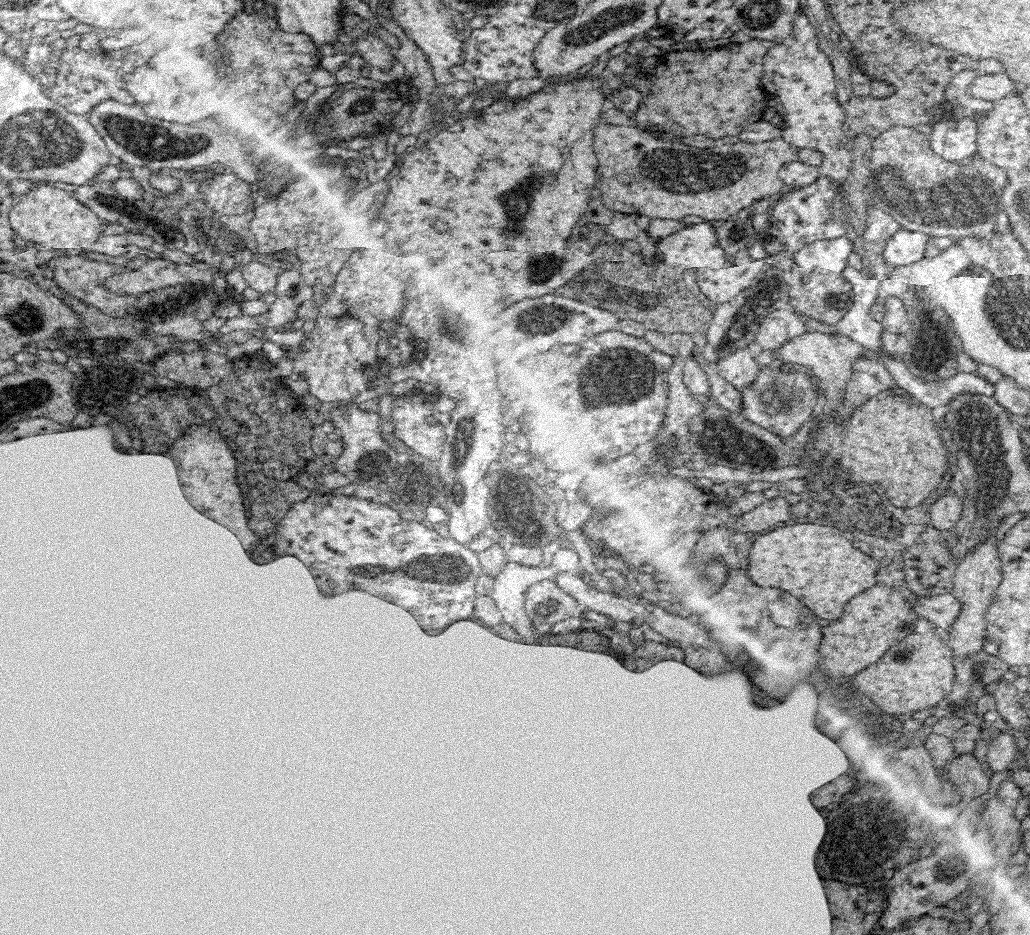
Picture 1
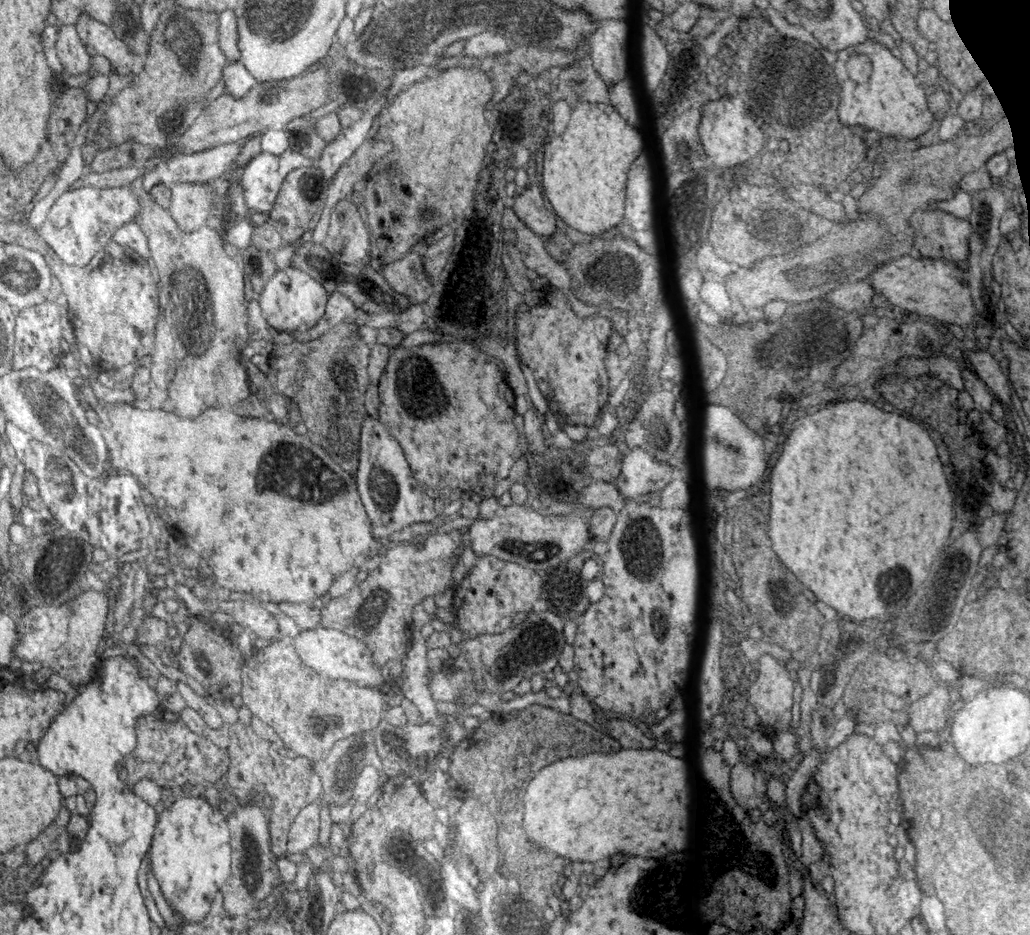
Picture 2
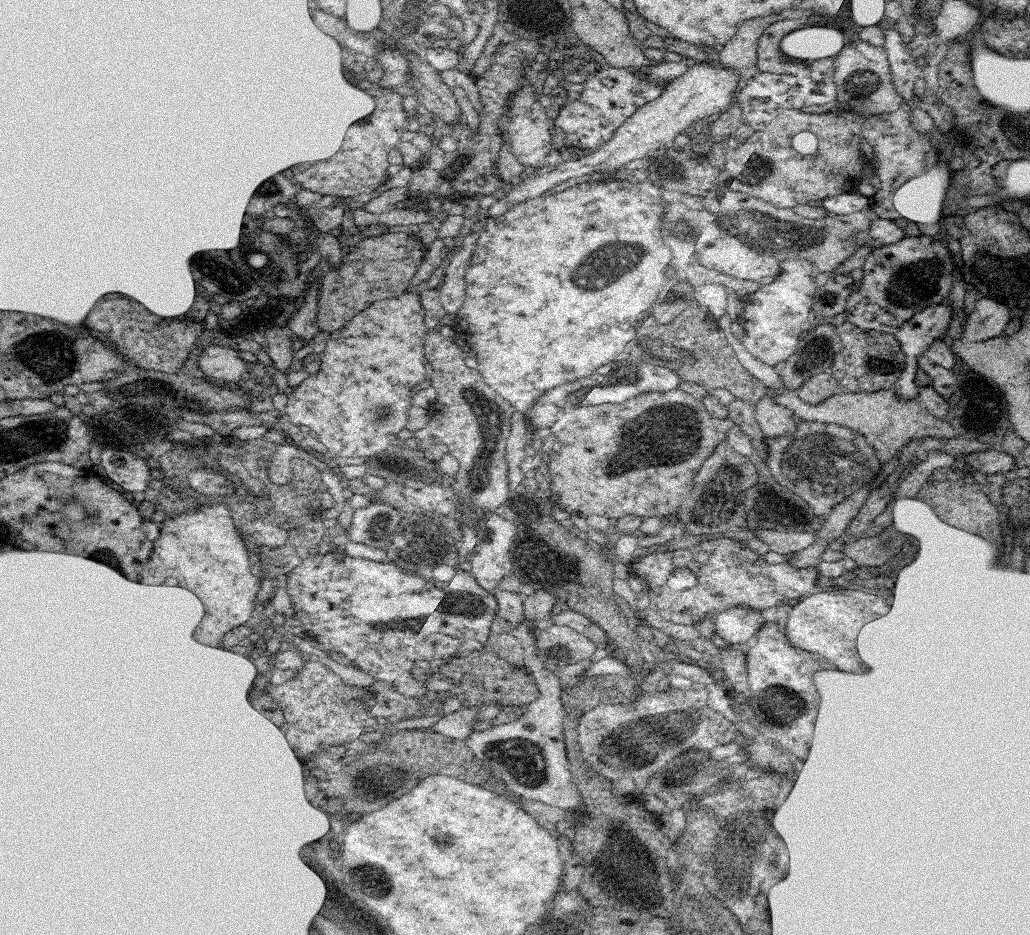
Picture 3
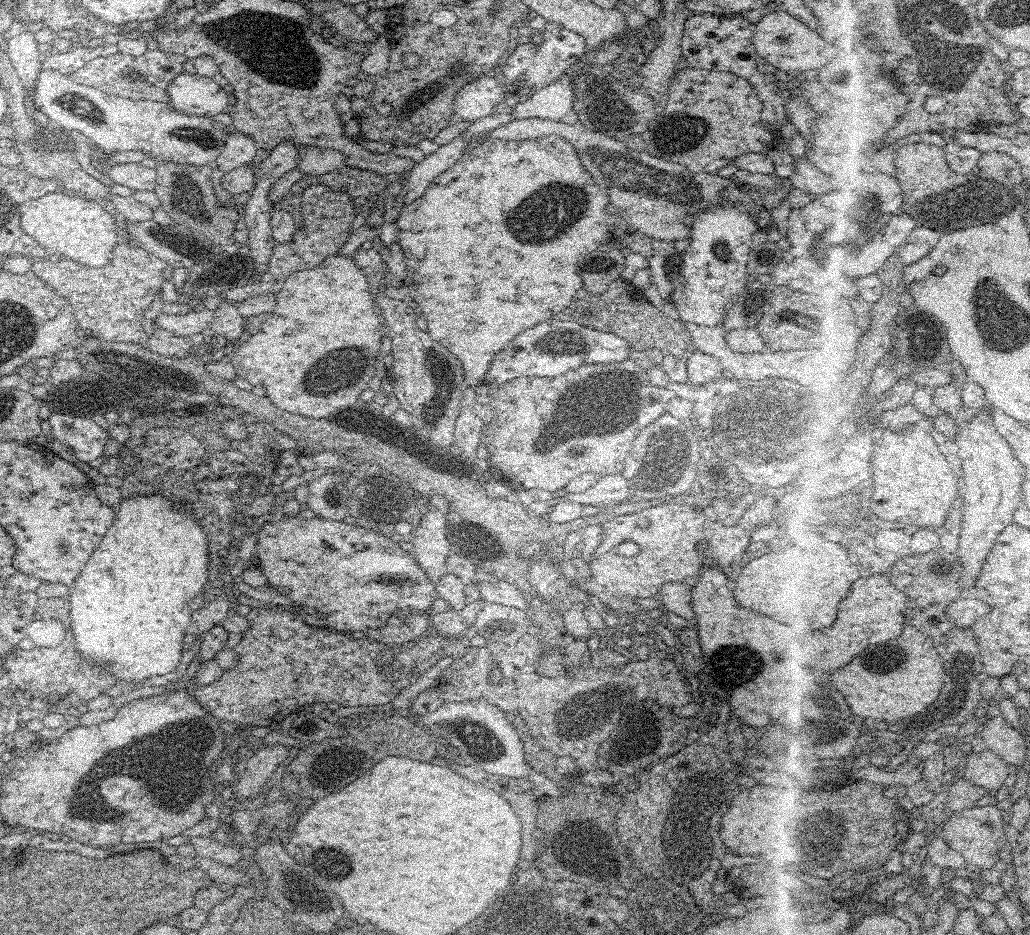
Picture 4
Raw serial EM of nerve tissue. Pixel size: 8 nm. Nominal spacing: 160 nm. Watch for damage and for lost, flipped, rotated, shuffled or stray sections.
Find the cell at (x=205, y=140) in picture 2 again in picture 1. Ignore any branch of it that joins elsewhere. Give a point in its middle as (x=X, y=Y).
(x=881, y=227)

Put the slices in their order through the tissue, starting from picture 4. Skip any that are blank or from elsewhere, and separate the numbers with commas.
4, 3, 1, 2

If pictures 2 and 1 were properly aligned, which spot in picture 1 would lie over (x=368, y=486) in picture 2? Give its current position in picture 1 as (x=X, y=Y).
(x=536, y=301)

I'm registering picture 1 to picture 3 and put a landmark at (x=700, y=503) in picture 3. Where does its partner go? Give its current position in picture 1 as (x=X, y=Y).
(x=656, y=448)

